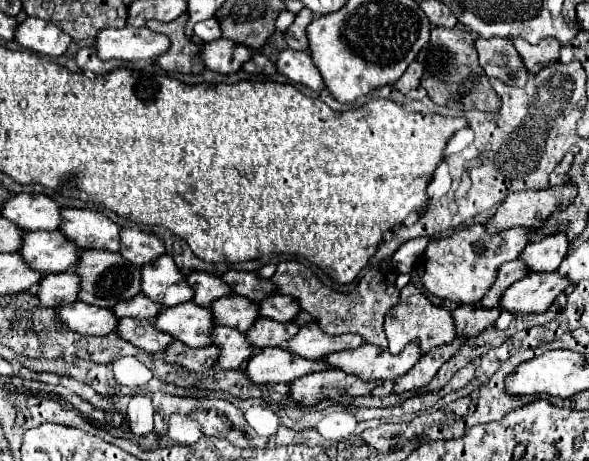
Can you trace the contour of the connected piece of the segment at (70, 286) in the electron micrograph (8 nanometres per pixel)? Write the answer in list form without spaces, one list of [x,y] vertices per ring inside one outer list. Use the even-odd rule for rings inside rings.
[[[74,271],[50,273],[40,281],[38,299],[46,307],[62,307],[78,301],[78,293],[80,293],[78,273]]]

